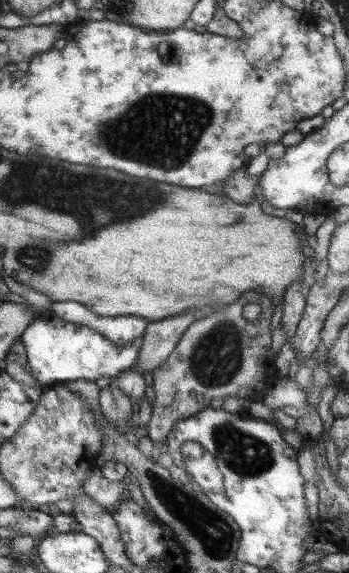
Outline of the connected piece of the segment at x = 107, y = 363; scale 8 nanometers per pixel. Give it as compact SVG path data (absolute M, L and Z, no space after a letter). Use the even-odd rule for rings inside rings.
M50 312L42 318L33 319L20 336L27 358L27 370L36 382L49 385L70 380L94 382L103 376L114 380L135 363L140 338L126 346L112 346L99 332L48 314Z

